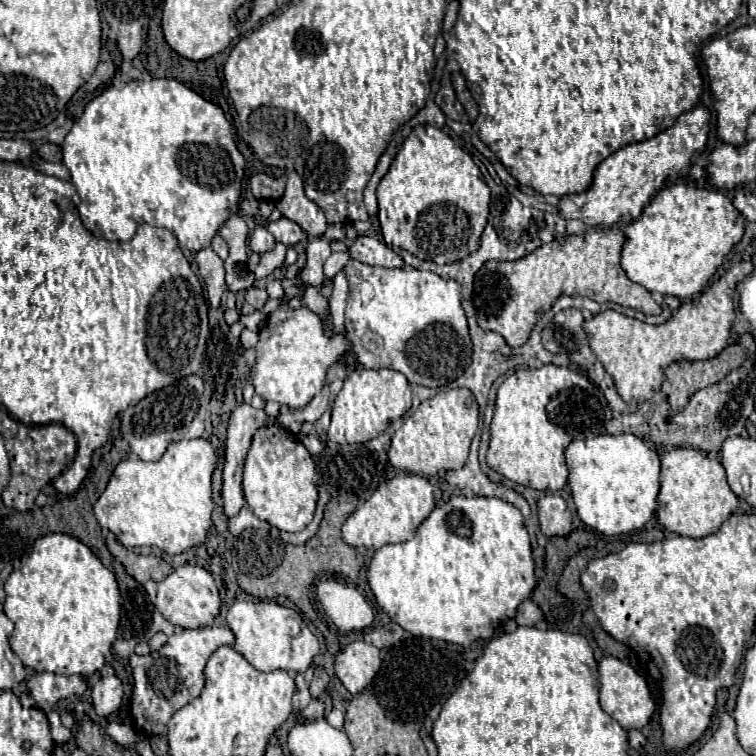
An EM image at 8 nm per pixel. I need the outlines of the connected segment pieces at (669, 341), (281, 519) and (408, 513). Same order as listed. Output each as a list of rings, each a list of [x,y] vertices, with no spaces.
[[[750,260],[734,264],[720,280],[708,286],[702,294],[685,299],[670,319],[660,326],[626,318],[620,312],[606,310],[584,322],[590,348],[602,362],[604,370],[612,376],[614,386],[624,402],[646,402],[660,388],[664,370],[672,362],[684,360],[710,360],[718,356],[730,340],[730,326],[735,319],[732,292],[736,285],[753,271]]]
[[[280,424],[256,430],[246,462],[242,490],[250,510],[268,524],[284,532],[300,532],[312,522],[318,490],[316,490],[316,464],[310,452]]]
[[[398,474],[392,480],[388,480],[384,486],[380,486],[380,490],[376,490],[360,508],[356,508],[348,520],[342,526],[342,540],[352,546],[352,548],[380,548],[384,544],[396,544],[396,542],[404,542],[410,540],[418,528],[418,524],[434,510],[436,504],[436,488],[430,486],[430,482],[422,476],[414,476],[414,474]]]

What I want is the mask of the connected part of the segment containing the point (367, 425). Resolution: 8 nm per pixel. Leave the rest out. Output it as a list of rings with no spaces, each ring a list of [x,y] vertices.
[[[380,368],[380,370],[354,370],[346,380],[342,390],[338,392],[332,404],[332,422],[328,428],[328,440],[338,444],[354,444],[354,442],[368,442],[382,434],[392,420],[398,420],[406,410],[412,406],[410,386],[404,374]]]

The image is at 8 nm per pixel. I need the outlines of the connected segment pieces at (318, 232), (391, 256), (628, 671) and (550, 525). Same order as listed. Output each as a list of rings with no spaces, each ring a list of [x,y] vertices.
[[[292,172],[286,184],[286,192],[280,200],[276,200],[276,208],[288,220],[296,222],[308,236],[322,236],[328,228],[324,212],[304,196],[302,178]]]
[[[358,236],[352,246],[348,248],[350,256],[358,262],[370,266],[384,266],[384,268],[402,268],[404,262],[398,254],[394,254],[384,242],[370,236]]]
[[[604,656],[598,662],[598,682],[600,682],[600,706],[612,716],[624,730],[644,728],[654,712],[654,700],[650,696],[646,680],[630,666],[614,656]]]
[[[544,494],[537,504],[537,514],[544,536],[566,536],[572,530],[572,514],[560,494]]]

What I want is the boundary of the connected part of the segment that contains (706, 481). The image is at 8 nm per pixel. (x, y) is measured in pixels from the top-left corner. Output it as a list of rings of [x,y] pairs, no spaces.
[[[674,448],[660,458],[660,492],[658,492],[658,522],[688,538],[704,538],[714,534],[720,524],[738,508],[738,498],[726,482],[724,468],[718,460],[710,460],[694,448]]]

